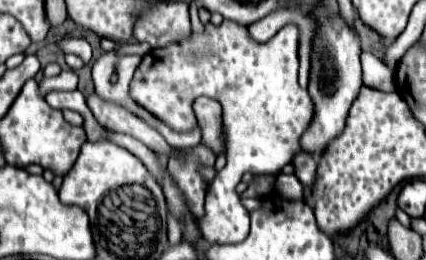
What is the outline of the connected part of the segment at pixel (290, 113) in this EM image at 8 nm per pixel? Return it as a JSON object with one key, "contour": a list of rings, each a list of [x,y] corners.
{"contour":[[[224,19],[220,25],[212,25],[212,23],[206,23],[204,25],[204,31],[202,33],[190,33],[188,37],[184,37],[184,41],[176,41],[164,49],[152,49],[148,55],[142,57],[142,63],[138,65],[136,73],[134,73],[134,79],[130,83],[130,97],[140,105],[144,107],[146,111],[150,111],[154,117],[158,117],[160,121],[166,121],[166,125],[174,131],[180,131],[180,133],[186,133],[186,131],[192,131],[196,127],[196,119],[194,119],[194,111],[192,111],[192,103],[196,97],[200,95],[206,95],[206,97],[212,97],[216,99],[220,105],[222,105],[222,115],[224,115],[224,131],[226,131],[226,149],[228,149],[228,155],[226,155],[226,167],[217,172],[216,177],[211,181],[209,190],[205,196],[204,203],[204,217],[198,217],[196,221],[200,221],[200,231],[204,233],[204,241],[208,243],[240,243],[248,237],[248,231],[250,231],[250,217],[248,217],[248,211],[240,205],[240,197],[236,195],[236,185],[240,183],[242,175],[248,171],[248,173],[278,173],[284,165],[290,163],[290,159],[294,157],[294,153],[300,151],[300,135],[306,131],[310,119],[312,119],[312,113],[314,113],[314,105],[312,105],[312,99],[310,95],[300,89],[298,85],[298,29],[294,25],[284,26],[272,39],[268,39],[266,43],[258,43],[250,37],[248,33],[248,27],[242,27],[242,25],[236,25],[234,21],[228,21]]]}

